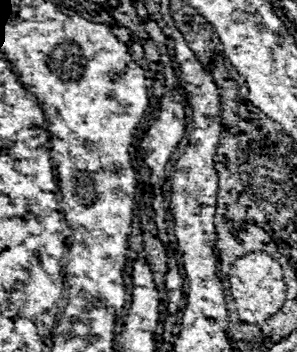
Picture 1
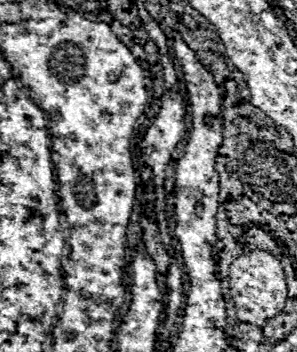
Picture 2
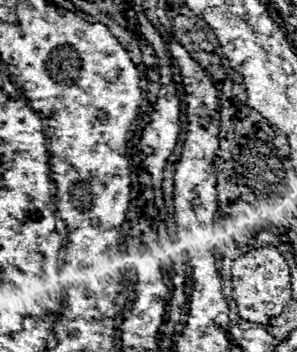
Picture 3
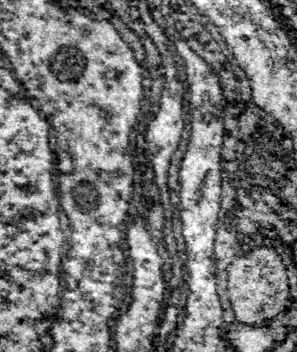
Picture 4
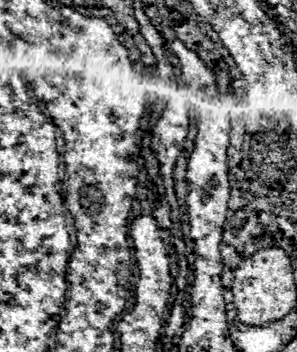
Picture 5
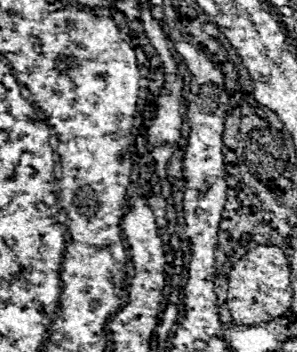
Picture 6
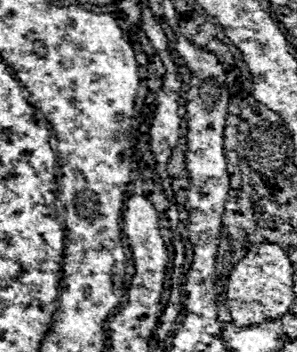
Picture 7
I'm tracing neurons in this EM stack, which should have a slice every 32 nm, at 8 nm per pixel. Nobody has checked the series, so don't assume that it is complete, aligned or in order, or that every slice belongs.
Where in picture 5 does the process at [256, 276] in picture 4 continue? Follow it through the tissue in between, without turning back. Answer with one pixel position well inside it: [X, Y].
[264, 286]

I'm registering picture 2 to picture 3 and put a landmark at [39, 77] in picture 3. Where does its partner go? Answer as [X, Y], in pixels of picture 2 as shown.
[43, 75]

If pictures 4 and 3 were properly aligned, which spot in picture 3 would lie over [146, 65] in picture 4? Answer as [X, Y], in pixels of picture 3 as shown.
[142, 67]

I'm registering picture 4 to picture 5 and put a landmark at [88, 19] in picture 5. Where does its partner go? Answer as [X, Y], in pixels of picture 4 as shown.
[94, 20]

